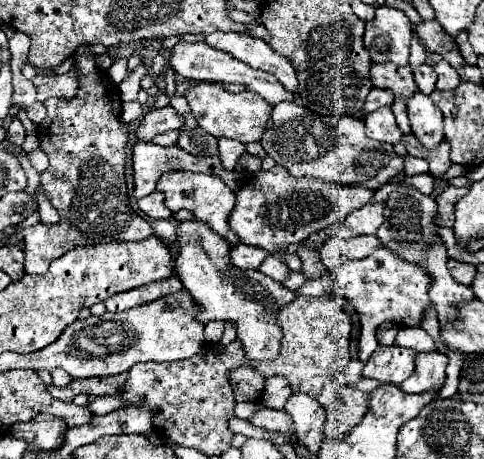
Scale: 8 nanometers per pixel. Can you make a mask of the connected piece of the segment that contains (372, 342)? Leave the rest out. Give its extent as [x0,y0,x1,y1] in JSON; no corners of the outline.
[330,246,430,362]

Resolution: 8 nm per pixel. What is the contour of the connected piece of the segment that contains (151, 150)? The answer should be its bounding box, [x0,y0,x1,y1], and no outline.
[134,142,242,198]

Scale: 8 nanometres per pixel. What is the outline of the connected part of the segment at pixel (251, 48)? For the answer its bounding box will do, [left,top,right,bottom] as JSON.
[206,30,298,94]

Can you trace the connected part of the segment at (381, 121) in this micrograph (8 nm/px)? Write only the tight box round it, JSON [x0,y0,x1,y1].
[364,108,402,144]

